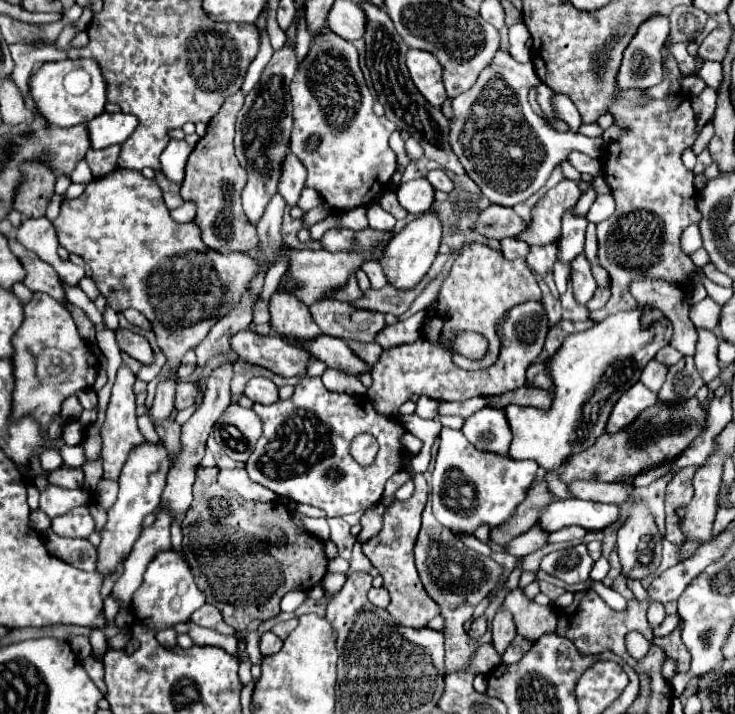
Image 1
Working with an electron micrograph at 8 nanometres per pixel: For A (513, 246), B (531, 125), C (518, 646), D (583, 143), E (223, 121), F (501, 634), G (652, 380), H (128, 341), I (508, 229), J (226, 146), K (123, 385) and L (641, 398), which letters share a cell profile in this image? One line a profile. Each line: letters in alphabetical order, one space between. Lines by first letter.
A
B D
C
E J
F
G
H
I
K
L

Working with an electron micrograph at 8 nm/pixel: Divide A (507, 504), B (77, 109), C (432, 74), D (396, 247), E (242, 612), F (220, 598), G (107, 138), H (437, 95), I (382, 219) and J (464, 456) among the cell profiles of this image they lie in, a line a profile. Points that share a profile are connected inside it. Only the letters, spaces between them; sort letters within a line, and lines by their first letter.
A J
B
C H
D
E F
G
I

